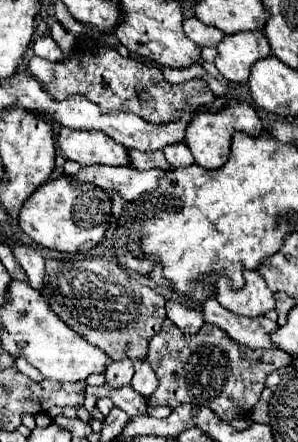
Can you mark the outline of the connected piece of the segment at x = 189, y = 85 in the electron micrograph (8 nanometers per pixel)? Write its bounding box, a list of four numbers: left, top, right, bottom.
[28,46,216,124]

